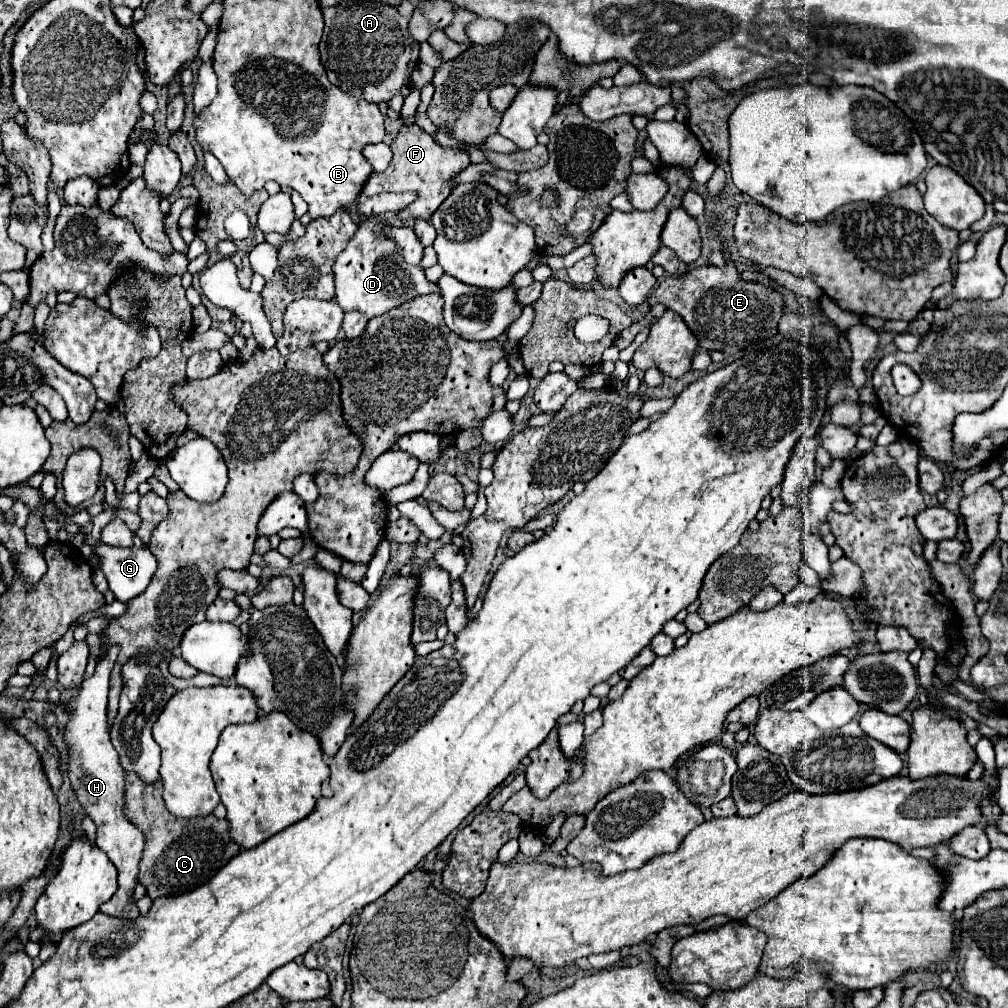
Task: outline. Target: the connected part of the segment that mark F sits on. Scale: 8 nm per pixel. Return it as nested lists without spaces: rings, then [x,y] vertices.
[[[419,126],[401,128],[389,148],[393,152],[393,160],[391,160],[389,168],[383,174],[371,176],[371,180],[363,188],[363,194],[375,196],[381,192],[417,192],[419,200],[413,202],[407,210],[399,212],[399,216],[403,220],[407,220],[407,218],[429,220],[431,214],[445,202],[445,198],[453,190],[455,184],[451,182],[451,178],[457,176],[459,172],[463,172],[471,164],[471,158],[465,150],[441,148],[441,144],[431,140],[431,136],[425,130],[421,130]]]

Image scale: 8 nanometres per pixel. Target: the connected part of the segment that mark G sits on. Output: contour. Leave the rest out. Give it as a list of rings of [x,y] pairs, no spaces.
[[[99,544],[95,552],[99,554],[99,568],[119,602],[129,602],[139,596],[157,570],[157,560],[145,546],[113,548]]]

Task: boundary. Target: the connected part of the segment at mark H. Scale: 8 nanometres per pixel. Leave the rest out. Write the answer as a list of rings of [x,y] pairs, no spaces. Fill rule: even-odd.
[[[113,646],[97,662],[95,674],[81,684],[77,698],[69,700],[69,722],[65,740],[69,744],[69,780],[75,792],[75,798],[85,808],[87,816],[97,826],[97,846],[109,856],[113,866],[119,872],[119,890],[115,896],[105,902],[99,910],[109,916],[133,920],[139,916],[139,908],[133,900],[133,890],[137,886],[137,864],[145,846],[143,832],[133,826],[123,814],[123,792],[125,792],[125,772],[119,764],[119,756],[109,738],[107,726],[107,694],[109,694],[109,676],[115,664],[119,648]]]

